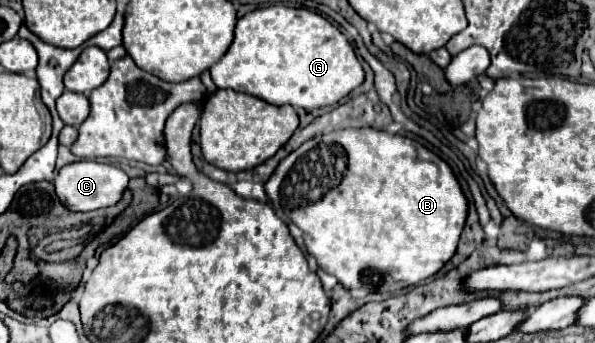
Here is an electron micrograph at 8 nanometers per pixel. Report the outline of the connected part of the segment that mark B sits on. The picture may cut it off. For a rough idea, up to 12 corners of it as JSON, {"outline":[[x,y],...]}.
{"outline":[[417,140],[303,142],[265,184],[347,290],[455,254],[467,198]]}

